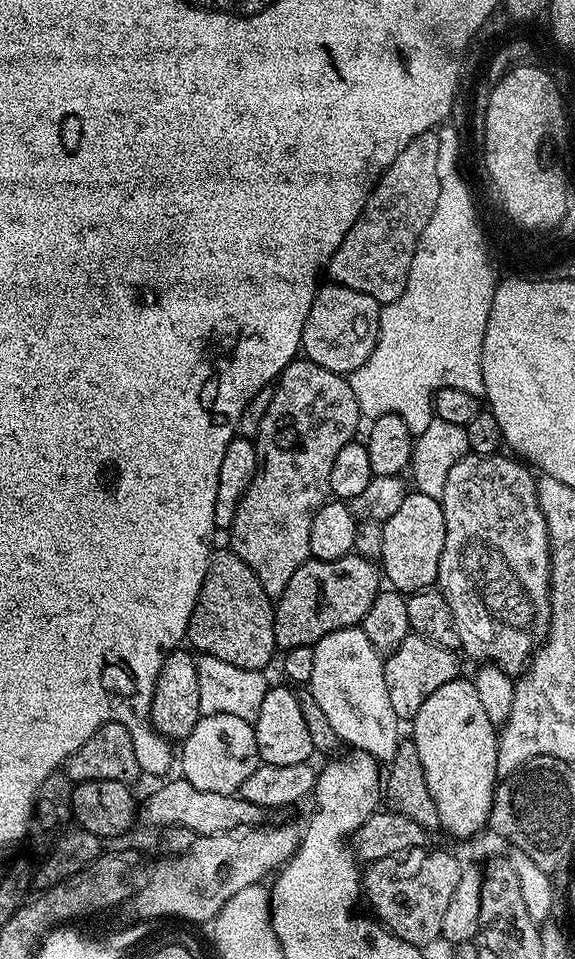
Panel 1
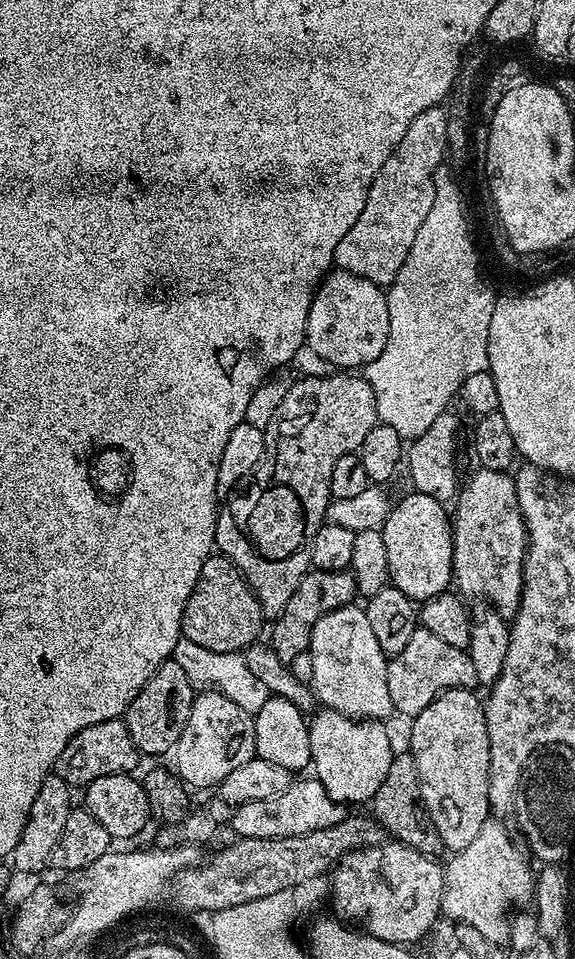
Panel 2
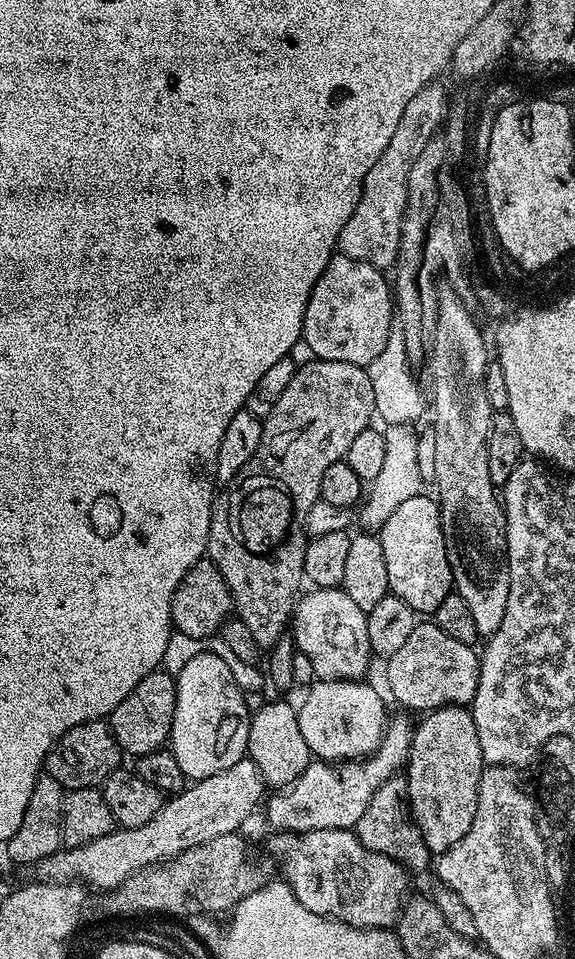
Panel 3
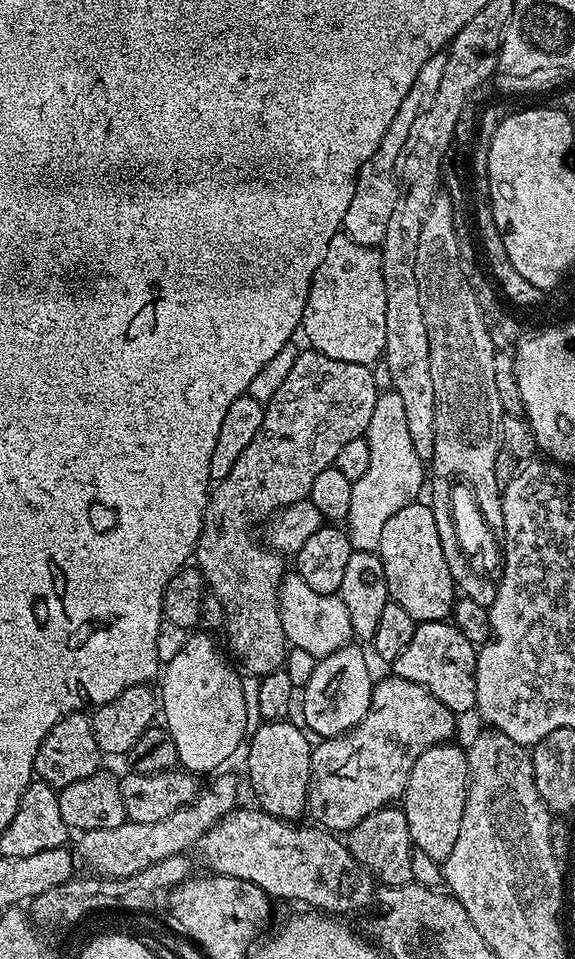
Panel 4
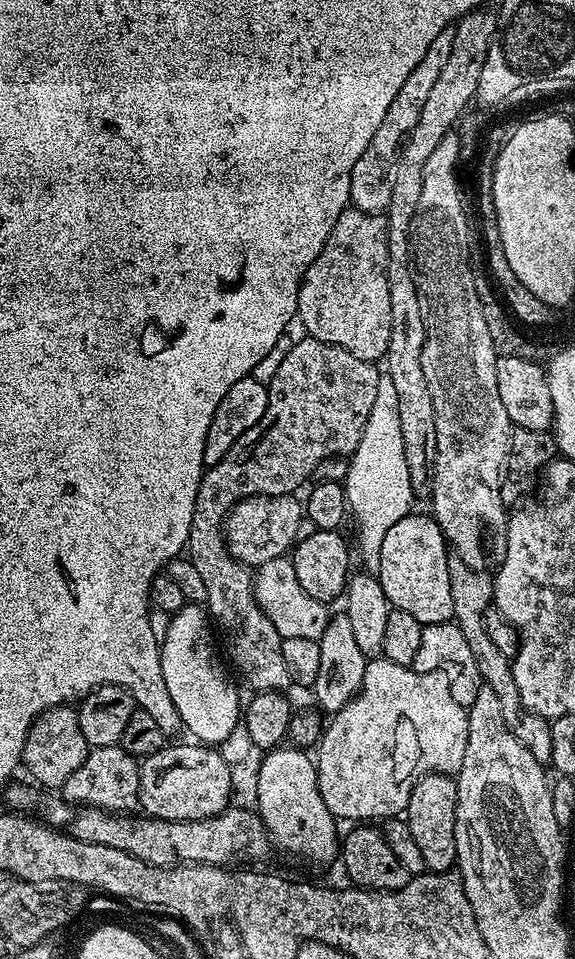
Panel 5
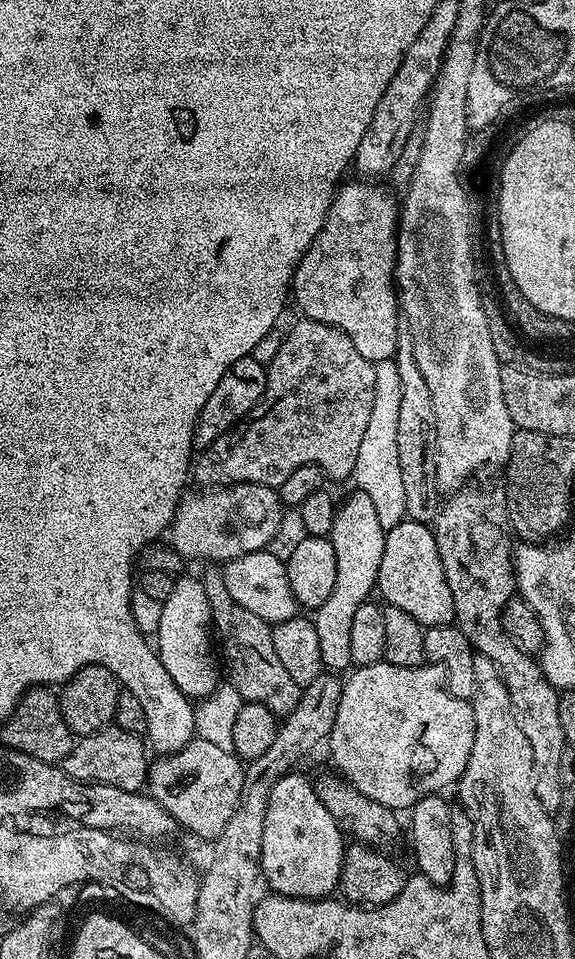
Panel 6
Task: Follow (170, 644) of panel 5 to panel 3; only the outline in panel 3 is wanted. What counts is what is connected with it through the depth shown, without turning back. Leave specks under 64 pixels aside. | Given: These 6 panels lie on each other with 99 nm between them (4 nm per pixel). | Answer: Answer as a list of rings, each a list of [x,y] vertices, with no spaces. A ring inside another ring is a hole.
[[[211,650],[191,658],[175,677],[176,701],[170,751],[178,762],[178,770],[182,770],[185,778],[192,782],[230,770],[230,766],[245,759],[248,750],[250,707],[244,701],[246,692],[235,681],[230,666]]]

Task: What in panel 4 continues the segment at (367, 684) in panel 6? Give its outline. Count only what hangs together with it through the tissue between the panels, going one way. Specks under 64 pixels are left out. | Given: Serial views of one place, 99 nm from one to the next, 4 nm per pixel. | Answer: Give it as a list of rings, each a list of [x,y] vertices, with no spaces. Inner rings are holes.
[[[388,674],[385,680],[377,679],[372,690],[370,710],[362,722],[358,722],[348,732],[340,736],[329,736],[321,739],[320,744],[311,749],[308,762],[308,807],[307,815],[312,815],[317,825],[336,834],[347,834],[366,814],[374,814],[374,810],[395,805],[406,790],[406,782],[410,778],[410,770],[414,770],[414,762],[428,748],[453,739],[456,732],[457,713],[442,706],[430,690],[420,684],[410,682],[406,678],[398,678]]]

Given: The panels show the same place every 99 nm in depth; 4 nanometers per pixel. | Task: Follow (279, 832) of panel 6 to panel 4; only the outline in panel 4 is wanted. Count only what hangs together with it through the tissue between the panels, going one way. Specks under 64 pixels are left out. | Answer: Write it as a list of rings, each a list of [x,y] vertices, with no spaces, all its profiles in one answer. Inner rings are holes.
[[[264,722],[259,725],[257,731],[251,733],[250,744],[252,740],[252,792],[256,795],[255,803],[259,805],[263,811],[268,812],[271,816],[277,816],[280,820],[287,820],[289,822],[299,821],[299,816],[308,807],[308,762],[310,759],[310,736],[307,731],[302,730],[299,723],[288,724],[289,722]]]

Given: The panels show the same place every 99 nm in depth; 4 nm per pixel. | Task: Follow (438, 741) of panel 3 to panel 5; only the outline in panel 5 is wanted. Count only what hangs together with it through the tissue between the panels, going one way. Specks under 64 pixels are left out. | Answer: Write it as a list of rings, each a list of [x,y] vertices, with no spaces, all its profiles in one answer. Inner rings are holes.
[[[431,772],[429,776],[421,776],[410,794],[406,819],[410,826],[410,834],[414,834],[414,843],[417,844],[419,853],[422,854],[425,869],[429,872],[449,871],[456,862],[456,835],[454,834],[454,826],[456,825],[455,779],[443,772]]]

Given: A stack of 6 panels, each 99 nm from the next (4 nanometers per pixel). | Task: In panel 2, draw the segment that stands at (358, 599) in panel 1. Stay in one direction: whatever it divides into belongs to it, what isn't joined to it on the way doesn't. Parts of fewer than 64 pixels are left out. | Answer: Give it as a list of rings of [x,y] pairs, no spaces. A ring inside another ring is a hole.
[[[310,570],[298,582],[298,590],[290,594],[290,602],[271,621],[272,638],[270,645],[274,653],[278,654],[283,664],[291,666],[294,658],[308,650],[310,634],[314,628],[314,622],[330,610],[342,607],[343,604],[351,604],[357,599],[356,579],[352,576],[351,571],[343,572],[318,572]]]

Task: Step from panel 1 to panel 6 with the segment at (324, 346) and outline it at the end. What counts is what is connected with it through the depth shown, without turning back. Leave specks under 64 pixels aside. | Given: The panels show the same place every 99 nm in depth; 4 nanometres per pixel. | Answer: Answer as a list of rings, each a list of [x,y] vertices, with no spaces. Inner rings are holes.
[[[356,178],[353,184],[349,182],[341,183],[336,189],[336,194],[332,198],[332,205],[324,219],[322,230],[314,238],[314,242],[310,246],[310,250],[306,250],[306,254],[298,262],[296,272],[292,275],[292,286],[290,289],[291,299],[296,300],[296,304],[301,308],[303,315],[310,320],[317,320],[323,324],[333,324],[338,330],[342,330],[342,334],[346,334],[346,338],[350,338],[350,342],[354,342],[354,347],[358,349],[358,354],[362,354],[362,358],[379,362],[381,360],[391,360],[396,355],[396,341],[400,339],[402,332],[402,312],[398,307],[398,289],[394,279],[396,270],[396,230],[398,227],[398,200],[395,200],[386,189],[383,183],[369,182],[364,178]]]

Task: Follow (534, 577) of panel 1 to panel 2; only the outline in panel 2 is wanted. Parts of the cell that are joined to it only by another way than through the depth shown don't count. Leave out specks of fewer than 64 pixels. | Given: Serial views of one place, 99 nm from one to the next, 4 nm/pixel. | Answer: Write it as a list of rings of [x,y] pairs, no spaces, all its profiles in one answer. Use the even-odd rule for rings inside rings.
[[[475,469],[468,481],[461,483],[451,513],[452,578],[461,597],[489,600],[491,607],[505,618],[516,615],[524,585],[524,555],[528,549],[528,531],[518,506],[515,479],[508,472]]]

